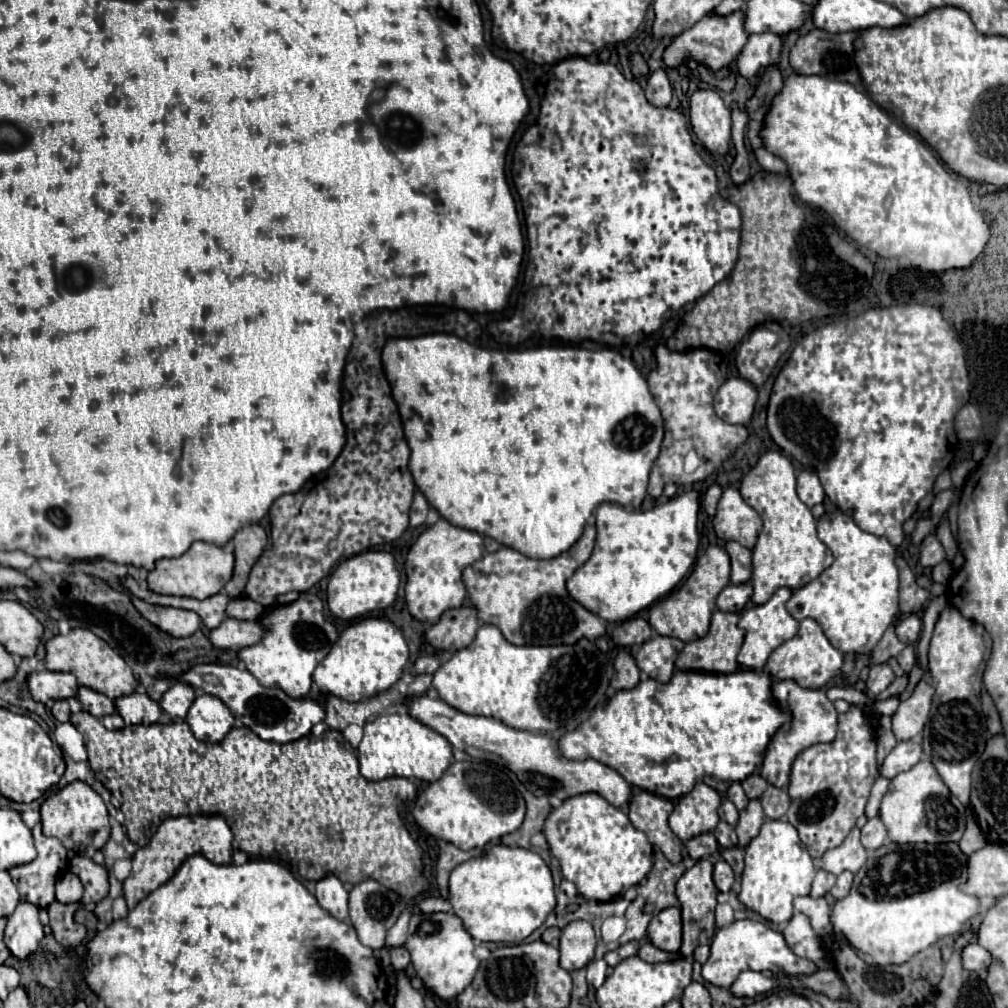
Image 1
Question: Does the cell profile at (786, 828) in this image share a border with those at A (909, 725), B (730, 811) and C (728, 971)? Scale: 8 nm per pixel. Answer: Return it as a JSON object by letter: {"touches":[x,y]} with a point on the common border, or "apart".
{"A":"apart","B":"apart","C":{"touches":[768,922]}}

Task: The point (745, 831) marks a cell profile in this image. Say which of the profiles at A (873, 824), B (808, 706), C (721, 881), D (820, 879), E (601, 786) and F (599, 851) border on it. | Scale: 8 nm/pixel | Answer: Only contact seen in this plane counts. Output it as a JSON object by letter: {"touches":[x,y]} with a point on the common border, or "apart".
{"A":"apart","B":"apart","C":"apart","D":"apart","E":"apart","F":"apart"}

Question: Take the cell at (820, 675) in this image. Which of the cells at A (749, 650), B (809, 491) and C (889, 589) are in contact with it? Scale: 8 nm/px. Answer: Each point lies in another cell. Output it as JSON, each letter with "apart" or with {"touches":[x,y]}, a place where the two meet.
{"A":{"touches":[781,644]},"B":"apart","C":{"touches":[824,633]}}

